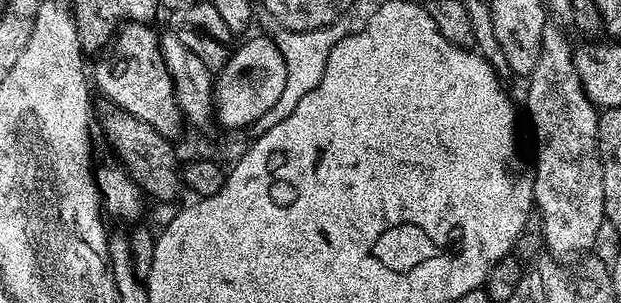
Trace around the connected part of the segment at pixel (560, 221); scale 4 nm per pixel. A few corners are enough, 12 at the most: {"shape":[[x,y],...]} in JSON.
{"shape":[[548,23],[527,85],[534,208],[571,263],[605,229],[600,110]]}

